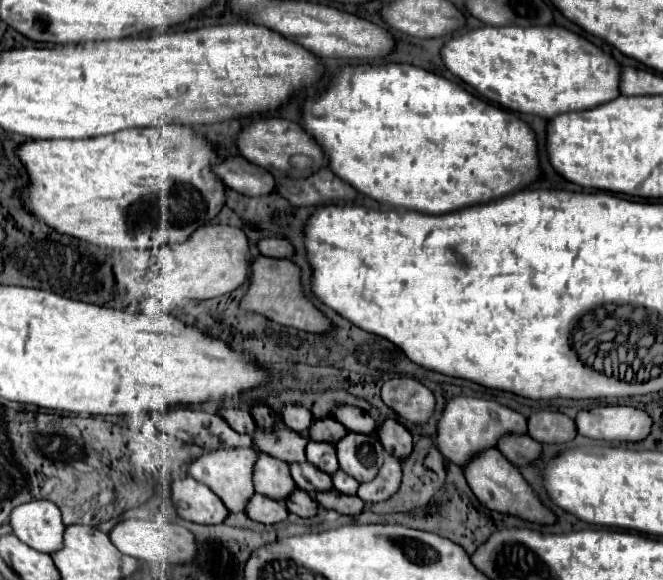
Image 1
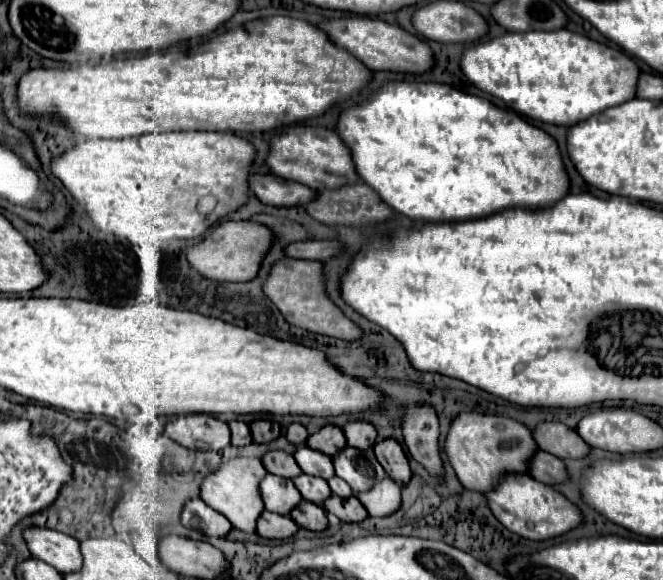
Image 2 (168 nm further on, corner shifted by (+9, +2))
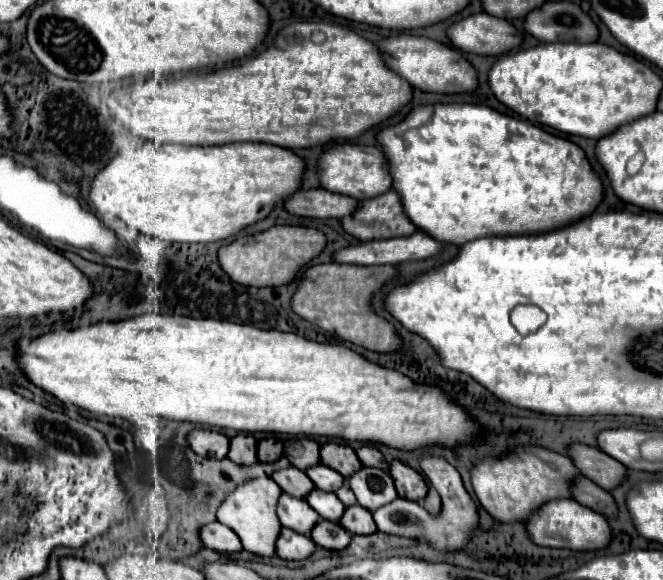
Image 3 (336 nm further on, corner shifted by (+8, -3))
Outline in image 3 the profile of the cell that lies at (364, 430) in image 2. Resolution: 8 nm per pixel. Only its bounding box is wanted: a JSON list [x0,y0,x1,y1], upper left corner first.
[356,444,390,470]

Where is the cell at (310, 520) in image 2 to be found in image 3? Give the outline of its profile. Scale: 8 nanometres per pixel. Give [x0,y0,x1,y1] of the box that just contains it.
[310,520,350,550]

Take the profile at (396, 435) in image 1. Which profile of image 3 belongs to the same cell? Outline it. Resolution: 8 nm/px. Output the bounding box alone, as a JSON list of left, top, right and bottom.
[390,460,428,500]

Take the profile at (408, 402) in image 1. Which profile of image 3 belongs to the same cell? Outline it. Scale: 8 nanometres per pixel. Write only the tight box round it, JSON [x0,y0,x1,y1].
[372,456,478,552]

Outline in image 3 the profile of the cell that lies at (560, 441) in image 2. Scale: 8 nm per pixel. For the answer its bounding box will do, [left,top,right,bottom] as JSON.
[570,444,626,490]

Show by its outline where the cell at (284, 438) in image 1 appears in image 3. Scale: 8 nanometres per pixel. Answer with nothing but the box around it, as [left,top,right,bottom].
[272,466,316,500]

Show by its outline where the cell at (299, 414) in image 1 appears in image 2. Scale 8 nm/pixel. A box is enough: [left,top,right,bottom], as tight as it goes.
[287,423,307,443]

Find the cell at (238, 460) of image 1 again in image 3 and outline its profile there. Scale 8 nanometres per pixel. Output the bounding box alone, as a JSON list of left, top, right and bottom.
[218,478,282,558]

